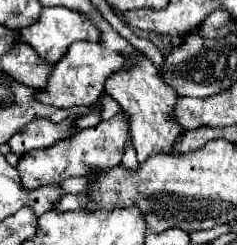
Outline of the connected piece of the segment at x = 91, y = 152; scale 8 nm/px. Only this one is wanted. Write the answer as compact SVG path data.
M121 113L111 121L101 121L95 127L75 133L67 141L57 141L47 149L35 149L35 153L23 155L17 165L17 171L25 189L37 189L41 185L61 183L69 177L81 177L89 175L91 171L105 171L119 165L127 141L129 141L129 117L127 113Z

